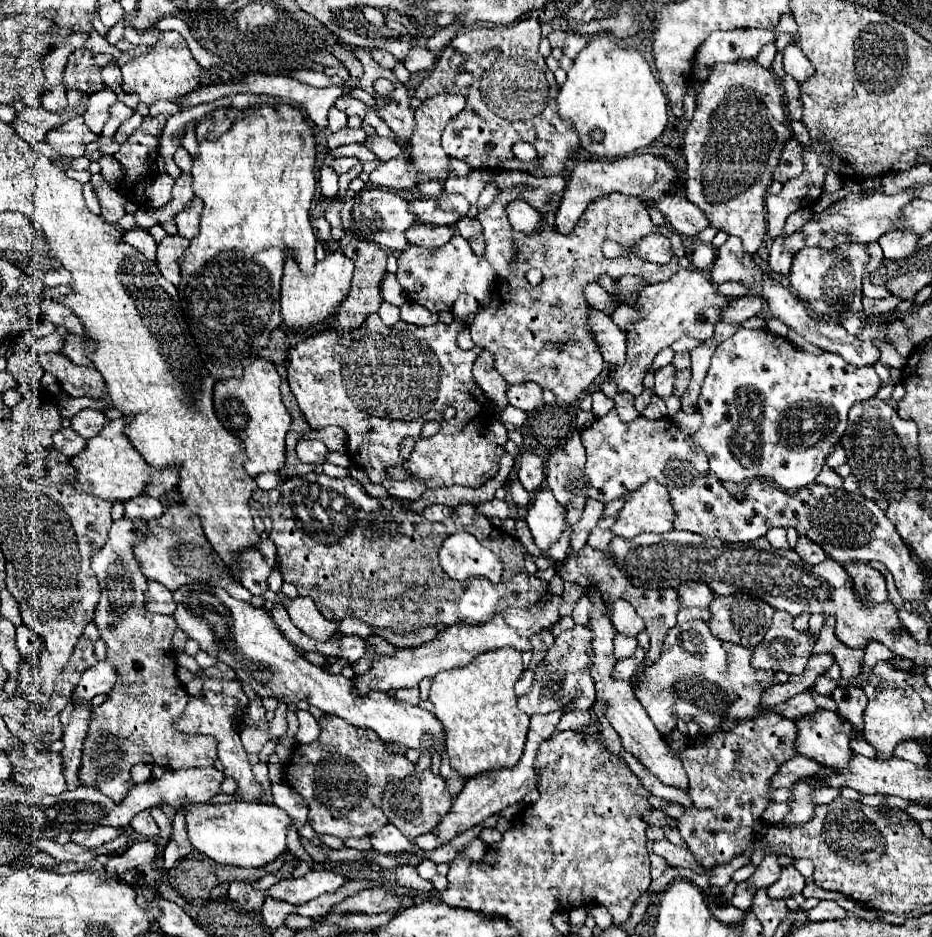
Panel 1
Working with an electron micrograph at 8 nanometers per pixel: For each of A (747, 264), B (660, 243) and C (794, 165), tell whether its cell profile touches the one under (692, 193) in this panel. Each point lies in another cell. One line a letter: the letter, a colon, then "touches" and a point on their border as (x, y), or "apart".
A: touches (742, 245)
B: apart
C: touches (780, 157)

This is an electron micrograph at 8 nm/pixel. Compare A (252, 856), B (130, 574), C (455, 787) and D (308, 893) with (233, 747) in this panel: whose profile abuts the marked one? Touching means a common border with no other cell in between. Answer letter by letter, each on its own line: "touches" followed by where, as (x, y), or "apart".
A: touches (248, 801)
B: touches (194, 733)
C: apart
D: apart

